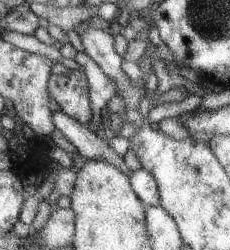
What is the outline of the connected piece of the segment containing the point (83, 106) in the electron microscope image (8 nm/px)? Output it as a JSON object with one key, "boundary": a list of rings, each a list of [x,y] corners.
{"boundary":[[[84,68],[70,71],[68,74],[53,74],[49,80],[49,92],[60,110],[87,124],[91,106],[89,75]]]}

